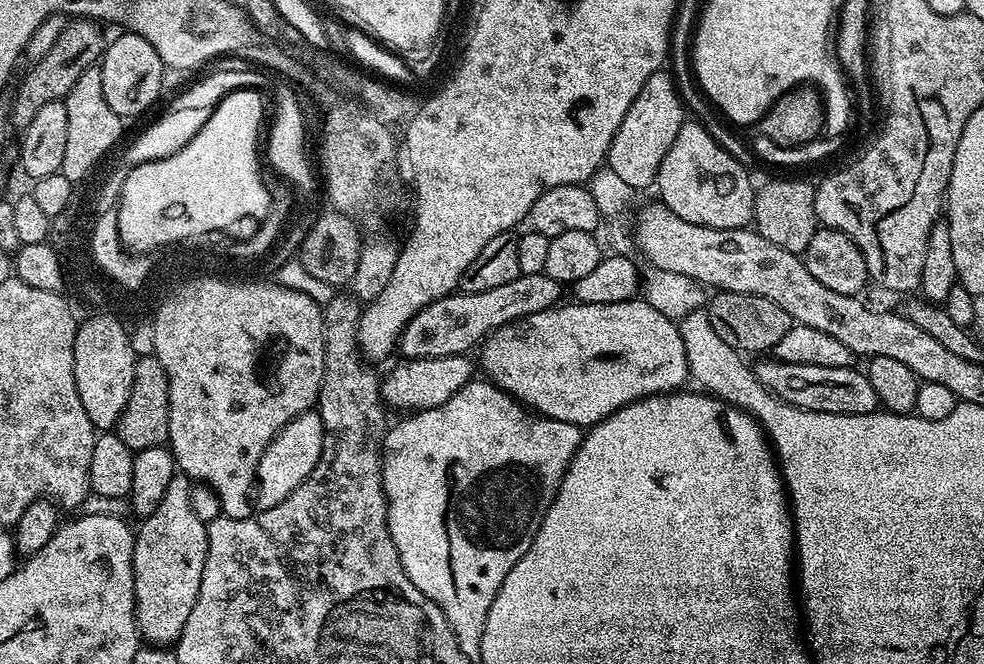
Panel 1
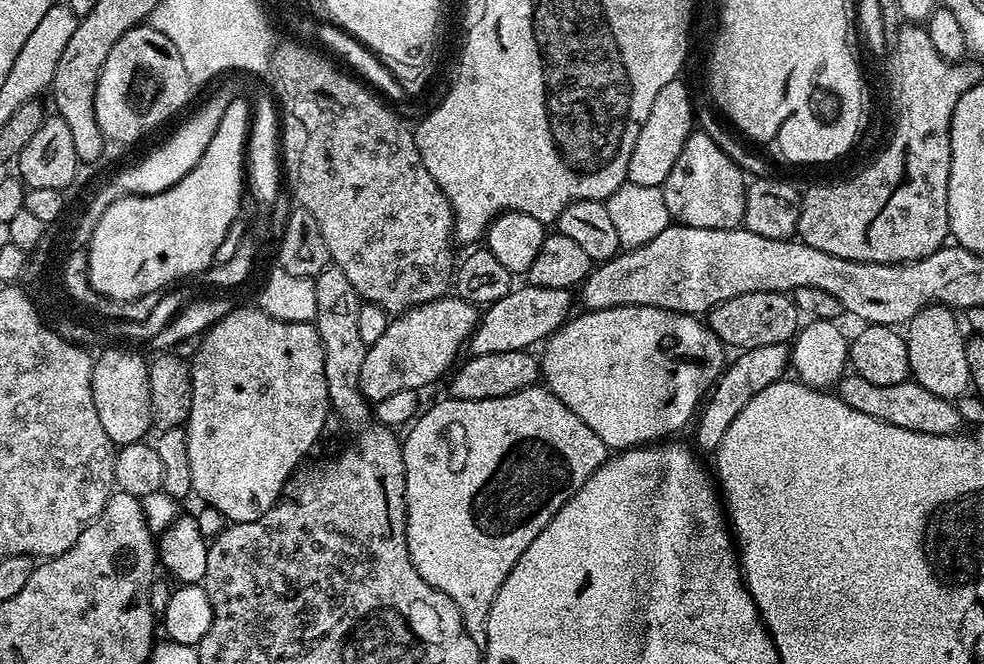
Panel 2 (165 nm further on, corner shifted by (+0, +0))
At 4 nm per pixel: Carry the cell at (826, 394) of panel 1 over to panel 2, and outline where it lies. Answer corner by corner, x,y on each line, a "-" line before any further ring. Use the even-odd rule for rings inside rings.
848,374
838,385
838,397
846,406
862,414
870,414
870,418
878,418
878,422
902,426
902,430
914,430
918,434
955,436
963,429
960,427
964,424
964,416
956,409
957,405
924,389
912,378
894,386
874,386
864,377

